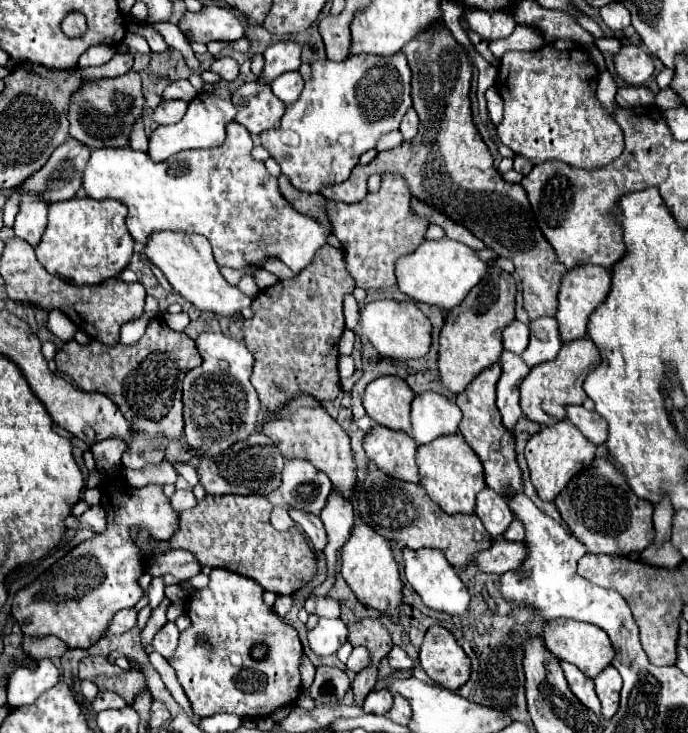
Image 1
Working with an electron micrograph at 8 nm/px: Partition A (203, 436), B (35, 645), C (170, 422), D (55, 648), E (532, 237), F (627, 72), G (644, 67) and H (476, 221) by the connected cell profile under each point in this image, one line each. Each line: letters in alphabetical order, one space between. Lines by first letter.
A
B D
C
E H
F G

